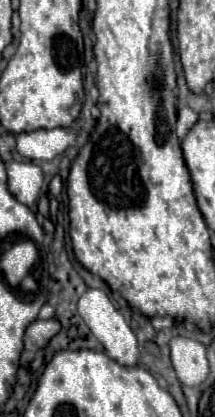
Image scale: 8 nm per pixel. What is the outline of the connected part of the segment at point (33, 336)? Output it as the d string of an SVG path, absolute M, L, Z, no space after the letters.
M52 318L52 320L34 320L26 328L22 364L28 364L36 356L36 352L40 348L44 348L58 332L60 332L60 322L56 318Z

